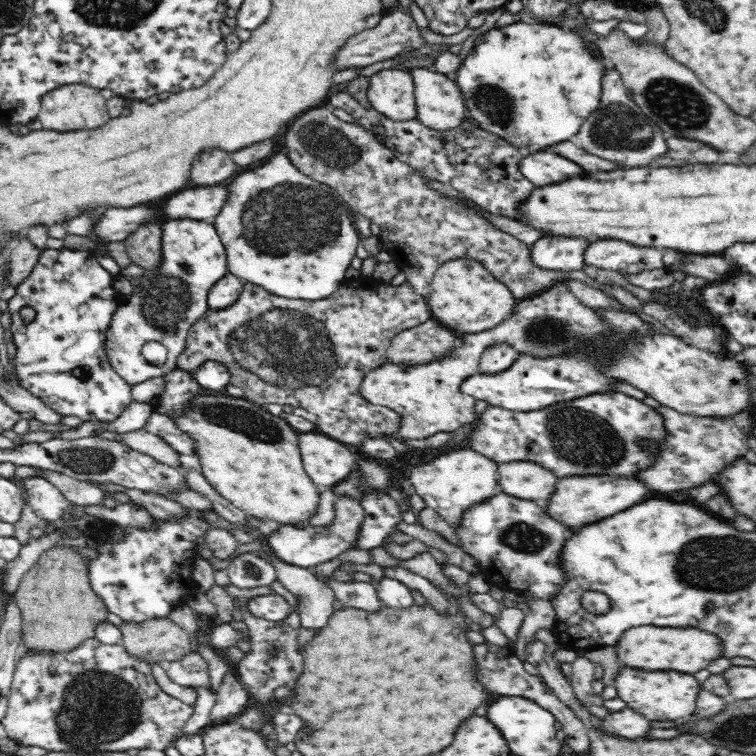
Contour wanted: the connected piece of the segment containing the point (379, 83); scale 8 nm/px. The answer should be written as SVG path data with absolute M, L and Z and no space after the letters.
M378 70L370 78L368 99L383 115L394 120L413 120L417 117L415 86L412 73L406 70Z

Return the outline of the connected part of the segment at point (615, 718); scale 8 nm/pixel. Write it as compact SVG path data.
M626 707L620 712L608 714L600 727L606 728L610 733L627 736L628 738L646 737L646 734L650 734L650 730L652 730L652 721L647 719L644 714Z

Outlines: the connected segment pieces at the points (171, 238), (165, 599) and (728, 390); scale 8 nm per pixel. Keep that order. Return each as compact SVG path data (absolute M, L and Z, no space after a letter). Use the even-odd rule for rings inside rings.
M188 217L164 220L161 224L162 254L164 262L158 271L146 271L144 275L136 277L133 292L126 297L125 303L118 307L112 318L110 328L105 332L104 341L105 360L112 370L120 375L130 386L154 377L161 377L172 370L177 364L177 358L185 347L189 328L209 309L207 294L210 287L218 280L229 274L227 268L226 247L221 241L214 221L196 220ZM146 342L160 342L168 350L166 362L162 366L151 367L146 363L141 348Z
M188 510L188 516L182 520L155 520L157 522L154 530L144 533L144 530L124 527L126 536L114 544L110 542L107 532L93 529L94 535L99 534L102 545L98 544L96 549L100 553L97 559L90 560L88 564L88 577L96 593L104 599L104 603L110 613L120 617L124 622L146 622L152 618L166 618L177 606L191 597L197 590L183 588L182 582L190 582L191 566L194 559L199 557L197 545L204 547L204 534L206 529L212 527L200 519L200 512Z
M656 331L655 336L644 336L638 346L631 343L628 352L619 360L612 360L606 372L646 392L662 406L687 415L732 418L746 410L752 401L752 389L746 379L748 374L741 363L729 357L718 358L710 351L686 344L674 334L660 331Z

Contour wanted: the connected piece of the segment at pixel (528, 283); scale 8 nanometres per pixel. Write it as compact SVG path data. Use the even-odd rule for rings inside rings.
M328 106L312 108L298 115L282 133L279 147L300 171L336 189L354 213L364 216L365 219L369 219L379 226L378 237L381 244L398 263L401 272L405 273L406 281L414 287L416 294L425 298L430 294L433 275L444 264L443 262L456 257L472 257L472 259L482 262L496 279L507 284L518 300L542 293L557 283L577 280L590 288L601 290L606 296L621 304L623 308L633 310L636 314L644 310L644 301L634 291L626 289L624 285L600 282L583 270L567 272L566 270L549 270L537 266L535 260L532 259L532 246L518 240L512 234L507 234L496 228L486 216L482 216L476 210L474 201L466 202L462 198L448 198L442 192L434 190L430 186L430 177L420 169L412 167L410 162L406 162L395 152L392 152L387 144L380 141L363 125L344 122L338 118Z

